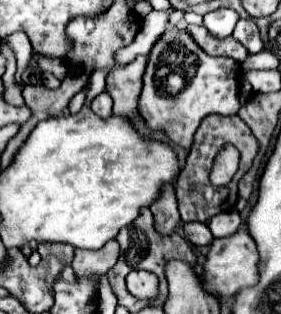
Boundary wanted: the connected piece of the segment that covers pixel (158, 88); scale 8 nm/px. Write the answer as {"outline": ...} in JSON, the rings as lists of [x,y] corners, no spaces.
{"outline":[[[171,27],[155,41],[149,53],[139,97],[139,115],[147,121],[149,129],[163,129],[173,143],[189,149],[193,133],[205,115],[238,113],[239,79],[241,67],[237,61],[207,55],[185,29]]]}

